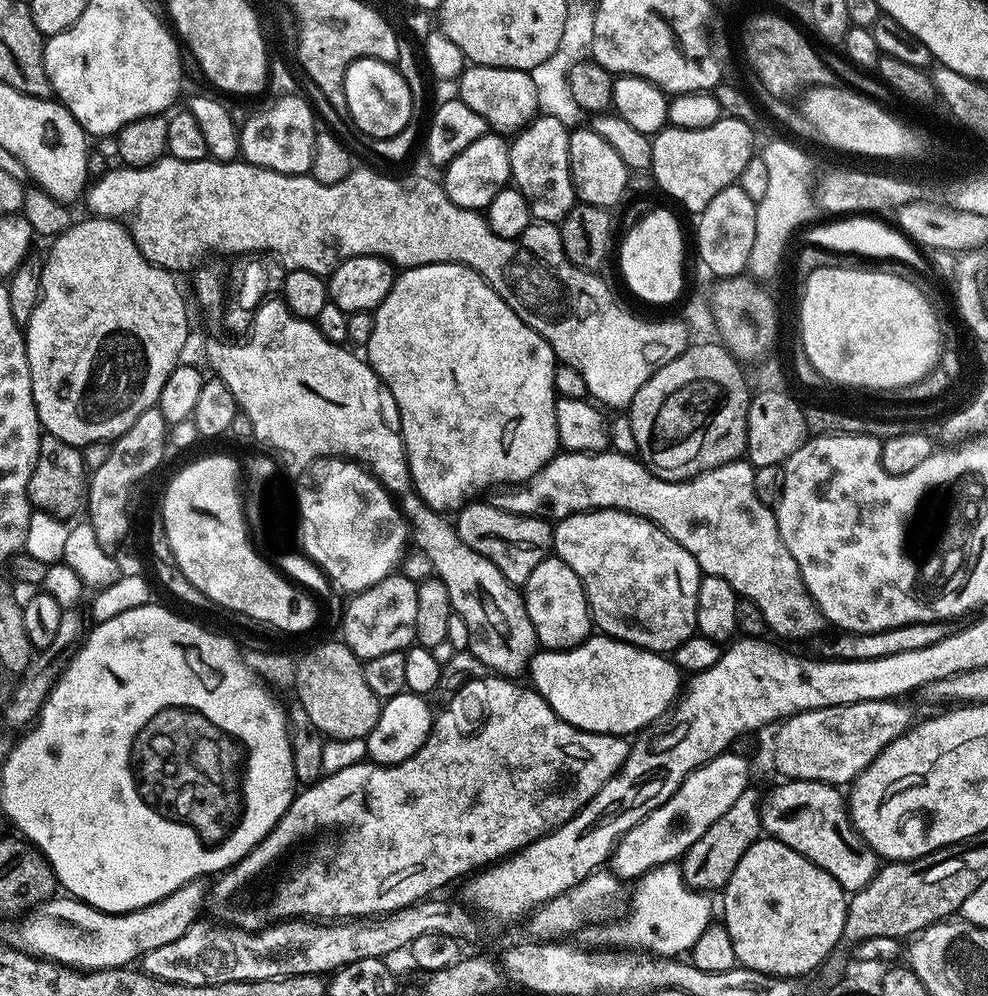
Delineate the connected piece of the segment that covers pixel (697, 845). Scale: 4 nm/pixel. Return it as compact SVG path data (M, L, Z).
M750 786L742 794L738 794L738 802L694 842L682 857L682 871L684 880L694 887L696 884L703 884L705 881L712 890L723 889L724 884L734 874L734 866L738 866L742 854L750 850L750 846L755 840L761 839L762 825L760 822L760 811L762 809L762 792L756 789L756 786Z

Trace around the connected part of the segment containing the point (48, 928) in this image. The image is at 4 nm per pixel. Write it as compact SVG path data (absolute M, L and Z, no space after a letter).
M203 879L191 880L166 898L133 912L103 912L75 898L63 899L46 900L23 913L18 920L20 925L16 928L15 947L30 956L43 958L66 968L97 972L103 968L129 967L133 962L139 961L144 953L158 950L158 946L167 946L169 942L174 942L174 938L182 938L182 934L186 934L186 930L190 930L201 919L200 908L202 912L206 902L206 884Z

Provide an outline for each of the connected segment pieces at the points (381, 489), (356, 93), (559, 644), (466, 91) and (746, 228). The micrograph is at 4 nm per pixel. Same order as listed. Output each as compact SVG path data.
M351 458L321 464L324 465L320 473L302 481L296 492L298 548L339 591L341 588L347 594L355 594L382 582L382 578L393 575L401 567L410 544L410 525L393 494L363 464Z
M363 56L350 62L344 79L344 89L348 103L347 119L352 124L356 123L357 130L365 132L373 141L399 135L405 126L414 120L414 101L410 87L396 66L378 58Z
M554 554L534 566L530 578L522 585L522 595L537 641L545 649L573 648L581 640L588 639L593 631L592 611L588 609L586 590L578 574L574 574L574 570L570 570L570 566L566 566L566 562Z
M474 64L465 67L458 77L458 99L466 102L474 114L482 114L489 129L500 134L512 134L524 127L537 115L538 105L531 72L517 68L499 68Z
M733 186L714 194L710 206L698 213L696 224L695 255L710 266L713 277L727 278L741 275L747 269L750 250L754 250L756 233L756 201L747 196L746 190Z

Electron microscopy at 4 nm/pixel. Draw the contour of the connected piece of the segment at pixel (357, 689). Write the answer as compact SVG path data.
M342 640L324 642L297 659L293 689L297 703L327 739L366 738L377 725L382 701L367 685L363 663Z

